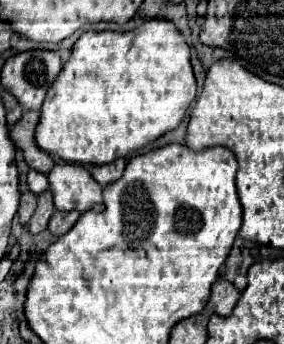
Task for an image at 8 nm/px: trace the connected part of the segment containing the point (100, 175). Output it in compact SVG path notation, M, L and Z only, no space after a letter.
M119 157L119 159L115 159L113 163L93 165L89 171L91 171L93 177L97 177L97 183L107 185L107 183L117 181L117 179L123 175L123 169L125 169L125 157Z

